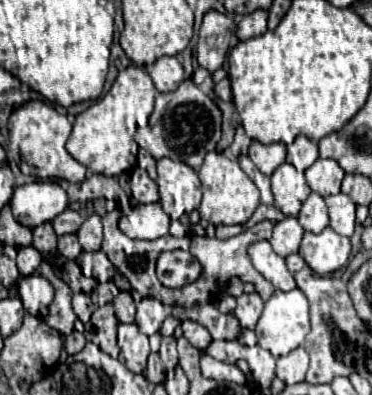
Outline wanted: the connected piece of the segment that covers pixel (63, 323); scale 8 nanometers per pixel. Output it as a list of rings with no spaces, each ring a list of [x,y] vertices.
[[[42,262],[34,275],[47,276],[47,280],[51,280],[51,286],[55,288],[55,298],[51,302],[51,308],[47,308],[47,316],[43,318],[51,328],[59,330],[61,334],[71,334],[73,332],[73,322],[77,320],[73,308],[71,308],[71,288],[55,276],[51,264]]]

